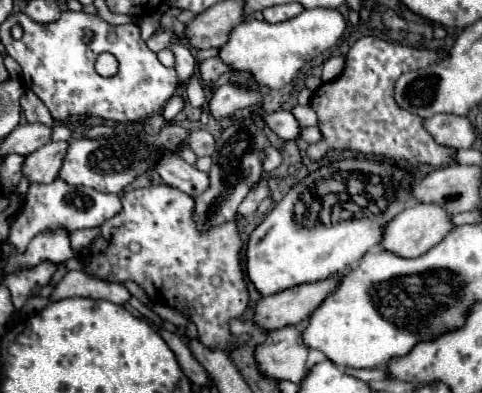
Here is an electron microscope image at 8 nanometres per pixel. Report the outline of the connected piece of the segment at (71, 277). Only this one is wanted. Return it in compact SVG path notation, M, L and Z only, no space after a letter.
M68 271L52 293L54 301L66 299L66 297L106 299L116 305L122 305L130 299L130 291L120 283L110 283L106 279L98 279L86 271Z

